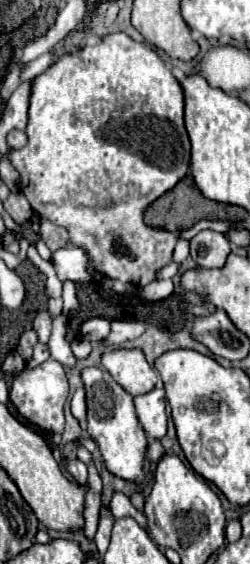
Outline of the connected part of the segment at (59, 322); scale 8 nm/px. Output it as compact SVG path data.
M60 314L54 320L52 334L50 334L50 340L48 340L48 350L50 350L50 354L54 354L56 360L66 364L68 368L76 366L76 360L74 360L72 350L70 350L70 342L66 340L66 316L64 314Z

